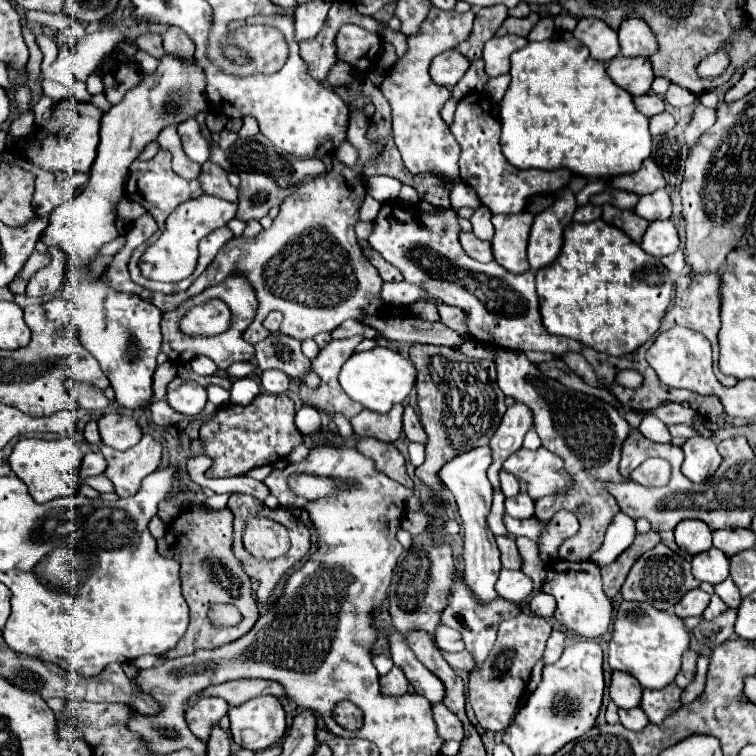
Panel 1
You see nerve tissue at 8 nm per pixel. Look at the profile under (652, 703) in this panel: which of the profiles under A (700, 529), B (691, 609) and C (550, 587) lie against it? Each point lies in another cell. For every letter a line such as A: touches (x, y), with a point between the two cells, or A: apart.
A: apart
B: apart
C: apart

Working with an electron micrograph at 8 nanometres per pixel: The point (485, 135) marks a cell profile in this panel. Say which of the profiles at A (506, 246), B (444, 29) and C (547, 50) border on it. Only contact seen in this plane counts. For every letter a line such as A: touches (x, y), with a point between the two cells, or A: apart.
A: touches (508, 214)
B: touches (459, 151)
C: touches (519, 167)

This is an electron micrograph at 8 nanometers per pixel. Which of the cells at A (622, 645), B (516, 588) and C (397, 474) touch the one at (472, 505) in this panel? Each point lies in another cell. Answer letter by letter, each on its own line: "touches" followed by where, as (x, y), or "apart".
A: apart
B: touches (495, 583)
C: apart

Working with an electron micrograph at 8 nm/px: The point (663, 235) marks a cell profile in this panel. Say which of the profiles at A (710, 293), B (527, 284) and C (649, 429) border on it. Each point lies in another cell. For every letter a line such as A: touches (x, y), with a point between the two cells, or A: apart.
A: apart
B: apart
C: apart

